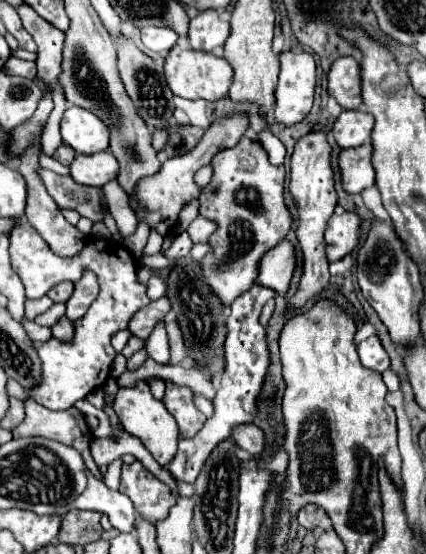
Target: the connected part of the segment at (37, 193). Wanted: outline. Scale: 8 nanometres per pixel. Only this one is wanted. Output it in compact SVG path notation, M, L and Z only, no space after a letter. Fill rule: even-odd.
M31 147L31 151L27 151L27 155L23 155L21 165L19 165L19 173L25 177L27 181L27 209L25 209L25 219L37 229L37 233L49 243L49 247L63 257L71 257L77 255L83 249L83 233L79 233L77 227L73 227L71 223L65 221L65 217L61 215L61 209L57 207L57 203L51 199L51 195L47 193L47 189L43 187L43 183L39 183L39 175L35 175L35 167L39 167L37 161L39 155L39 147Z

